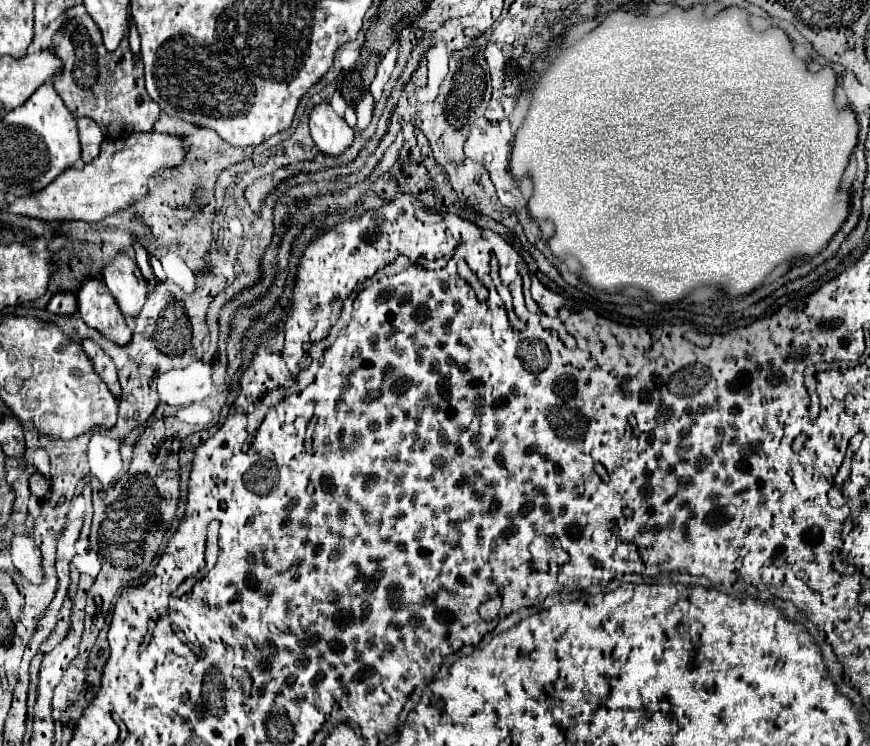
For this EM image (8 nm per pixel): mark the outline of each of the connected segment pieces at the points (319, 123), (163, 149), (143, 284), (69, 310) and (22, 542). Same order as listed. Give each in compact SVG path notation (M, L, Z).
M319 104L313 108L309 128L317 150L325 156L337 158L353 144L353 130L333 112L329 104Z
M133 134L127 138L119 138L113 142L101 144L101 154L97 160L85 164L85 168L67 168L49 188L27 196L23 200L15 200L5 210L29 218L41 218L45 222L55 220L85 220L99 222L119 210L131 208L137 200L149 194L149 180L163 170L177 168L185 160L183 136L177 134Z
M117 254L117 258L105 266L103 280L121 314L135 318L147 300L147 280L141 276L137 264L127 254Z
M71 292L67 294L55 294L51 300L49 300L49 312L53 314L61 314L61 316L71 316L77 312L77 300Z
M15 536L11 544L11 558L25 580L29 580L35 586L43 584L45 572L41 566L41 552L33 536Z

